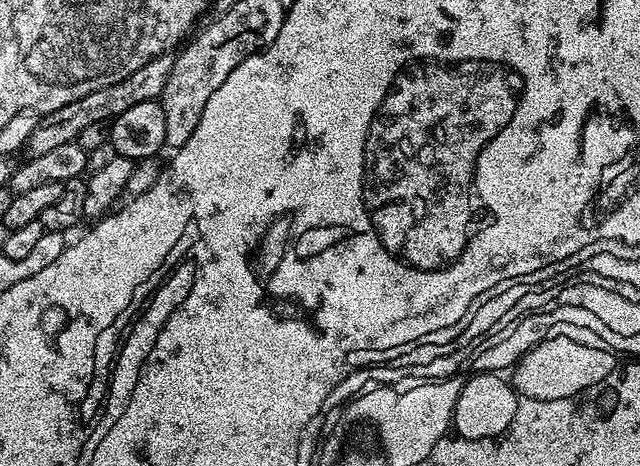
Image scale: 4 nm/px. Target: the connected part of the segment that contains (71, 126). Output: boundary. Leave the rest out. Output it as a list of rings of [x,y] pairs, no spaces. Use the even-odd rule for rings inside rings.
[[[169,53],[155,57],[151,61],[147,61],[147,65],[143,65],[143,69],[135,69],[135,73],[131,73],[131,77],[123,77],[123,81],[119,81],[115,85],[107,85],[107,89],[95,89],[95,93],[91,93],[85,99],[80,99],[69,107],[52,111],[50,115],[44,116],[35,125],[35,133],[31,133],[27,144],[28,154],[30,156],[42,155],[48,153],[50,149],[59,149],[59,145],[74,142],[77,135],[83,133],[83,128],[95,121],[109,123],[123,113],[127,113],[127,109],[131,109],[131,105],[139,105],[143,101],[152,99],[160,100],[163,89],[167,85],[167,77],[171,77],[173,61],[174,56]]]

